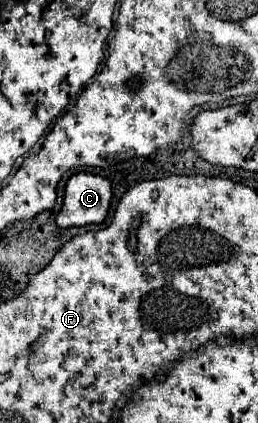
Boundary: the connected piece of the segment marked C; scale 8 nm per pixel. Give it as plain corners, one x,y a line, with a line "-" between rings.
76,173
68,179
62,211
56,217
58,227
82,227
102,223
108,217
112,185
106,177

